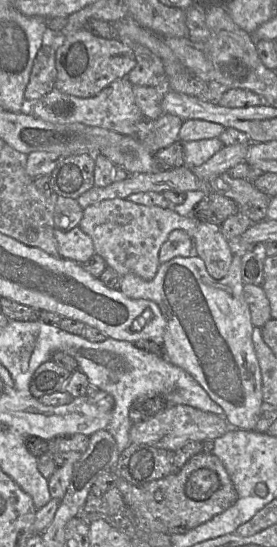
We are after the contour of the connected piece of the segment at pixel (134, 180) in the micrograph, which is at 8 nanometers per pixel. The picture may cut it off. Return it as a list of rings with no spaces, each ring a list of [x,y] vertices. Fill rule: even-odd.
[[[186,166],[162,169],[155,173],[133,174],[131,178],[113,182],[100,188],[94,186],[79,196],[76,201],[85,209],[95,203],[110,199],[126,199],[136,193],[174,191],[186,193],[207,189],[206,182],[199,180]]]

